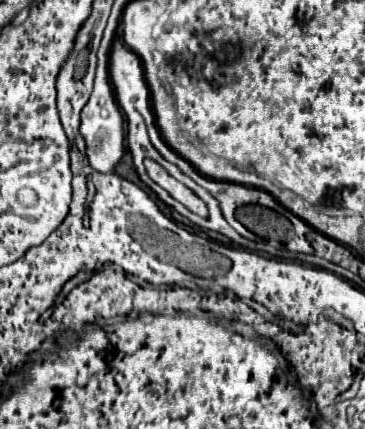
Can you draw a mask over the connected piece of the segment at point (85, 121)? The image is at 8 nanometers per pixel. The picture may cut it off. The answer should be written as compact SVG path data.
M104 33L102 41L106 41L106 45L100 45L100 51L98 51L98 69L102 73L96 73L96 79L94 79L96 89L92 91L90 101L82 109L82 123L80 123L80 133L86 141L88 161L96 171L102 171L102 173L113 172L116 163L124 155L124 119L122 119L122 113L116 105L112 89L102 89L106 83L106 77L108 77L108 73L104 73L104 69L108 69L108 51L110 51L112 39L114 37L106 37L106 33Z

